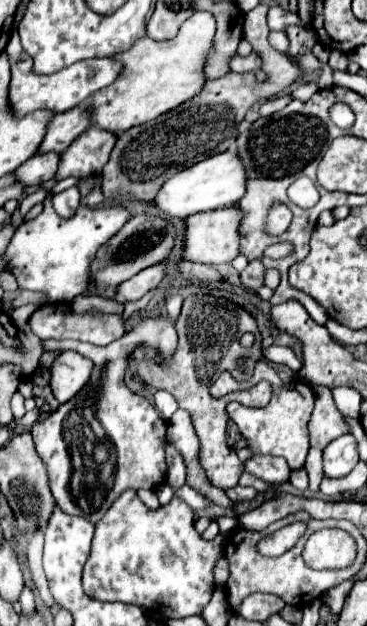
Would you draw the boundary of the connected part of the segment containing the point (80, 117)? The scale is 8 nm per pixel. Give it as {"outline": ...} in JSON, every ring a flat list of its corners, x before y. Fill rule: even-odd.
{"outline":[[78,105,72,111,54,115,46,127,46,135,40,143,38,153,50,153,50,151,62,153,88,127,90,127,90,113,86,111,86,105]]}

